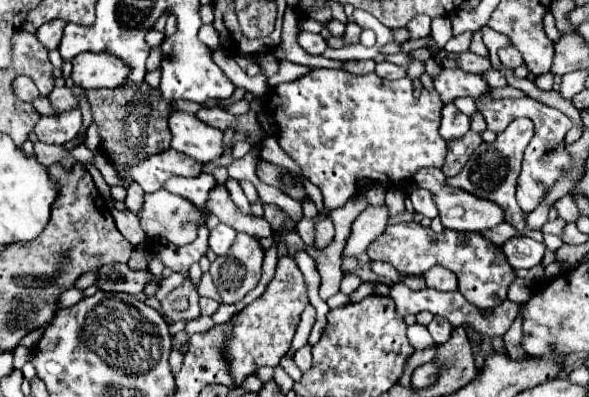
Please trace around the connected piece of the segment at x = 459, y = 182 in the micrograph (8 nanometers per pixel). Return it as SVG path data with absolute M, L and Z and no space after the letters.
M516 119L510 123L510 127L498 135L498 139L494 143L482 143L468 159L466 167L454 175L446 179L446 185L450 187L458 187L464 189L468 193L474 193L476 197L484 197L490 199L494 203L498 203L504 213L506 213L506 221L510 225L514 225L522 235L532 237L542 241L542 231L526 231L524 229L524 221L526 221L526 213L518 207L514 191L516 191L516 179L520 173L520 163L522 163L522 153L526 149L526 145L530 143L530 137L534 133L534 125L530 119Z

